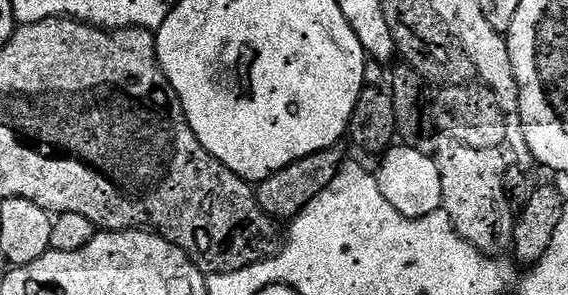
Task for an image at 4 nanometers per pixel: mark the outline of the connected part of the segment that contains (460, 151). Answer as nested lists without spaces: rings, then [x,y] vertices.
[[[446,135],[435,144],[441,179],[441,208],[451,218],[462,240],[494,258],[510,251],[515,223],[515,208],[505,191],[507,167],[504,155],[501,148],[479,150]]]

